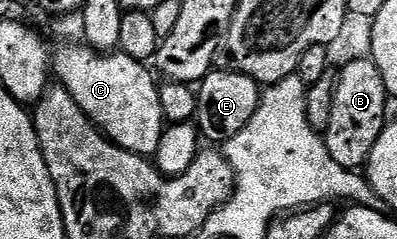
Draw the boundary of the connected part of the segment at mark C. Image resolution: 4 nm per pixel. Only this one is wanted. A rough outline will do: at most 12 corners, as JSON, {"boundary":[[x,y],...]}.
{"boundary":[[91,47],[59,84],[109,141],[151,158],[166,128],[145,62]]}

